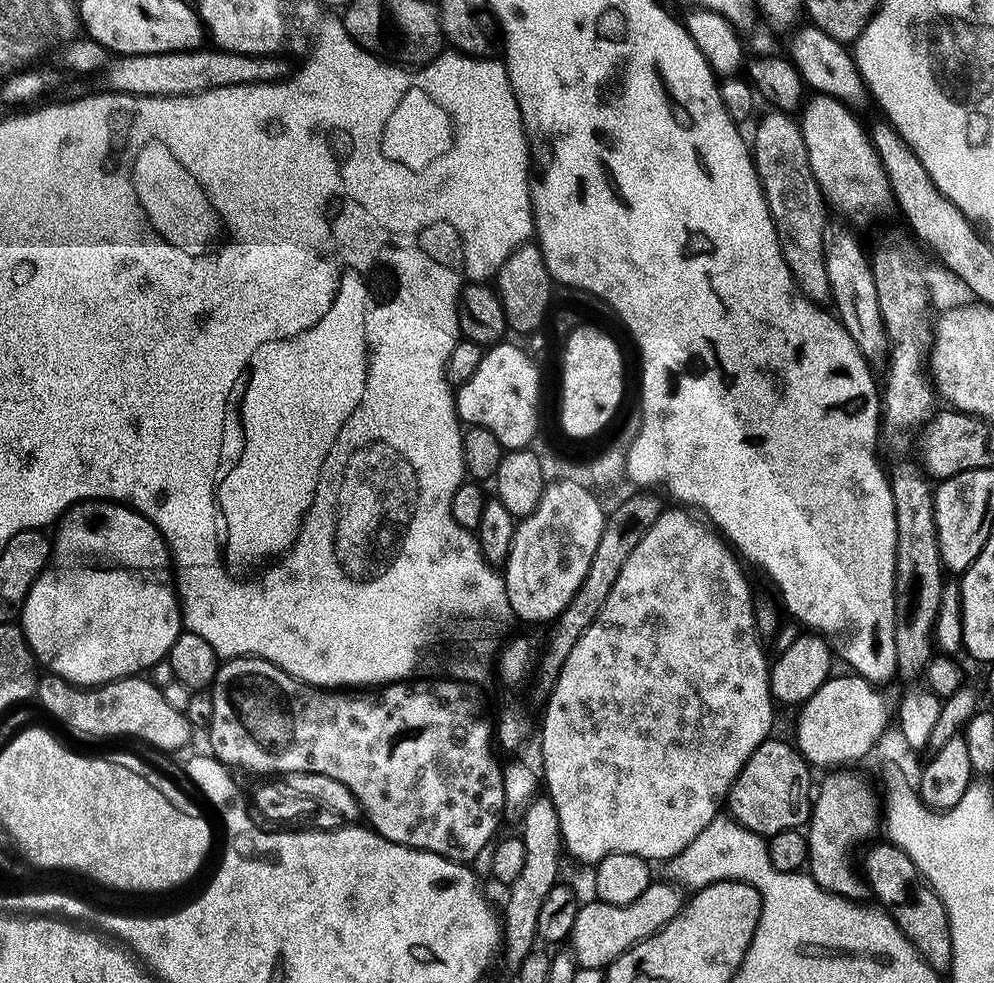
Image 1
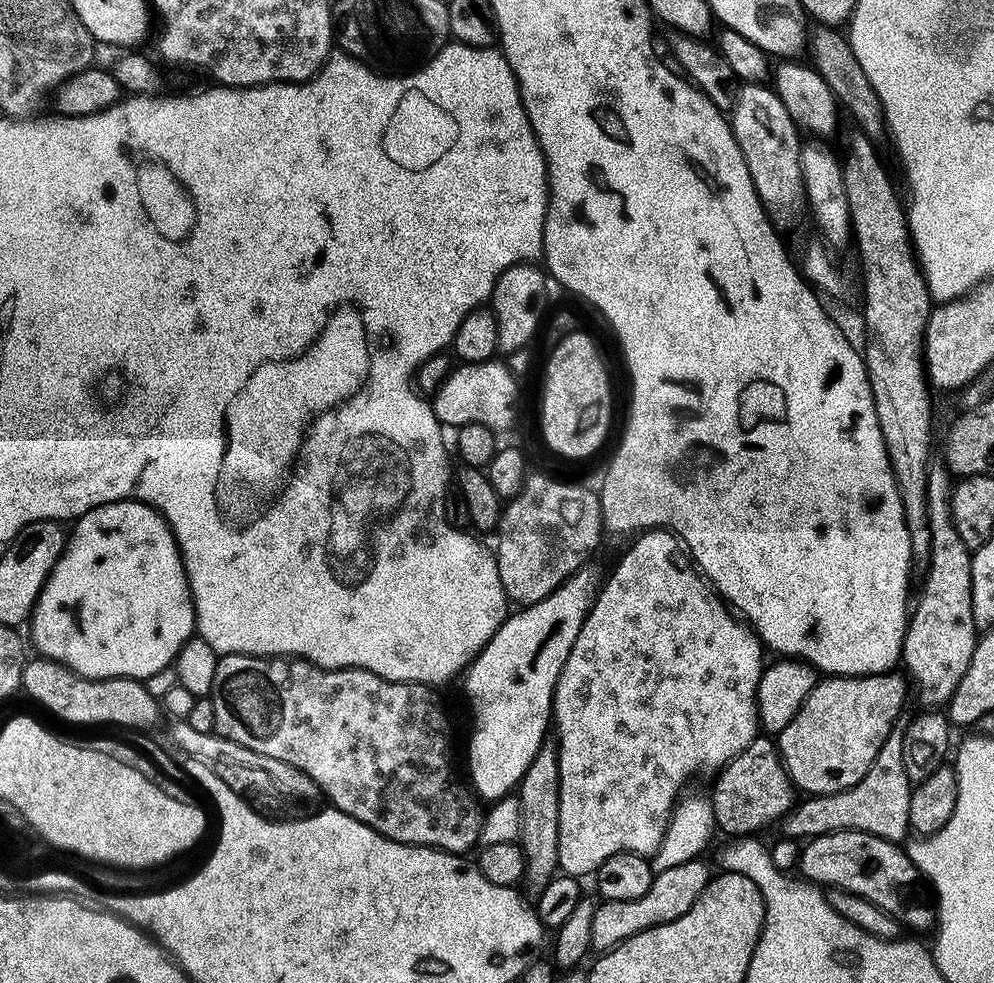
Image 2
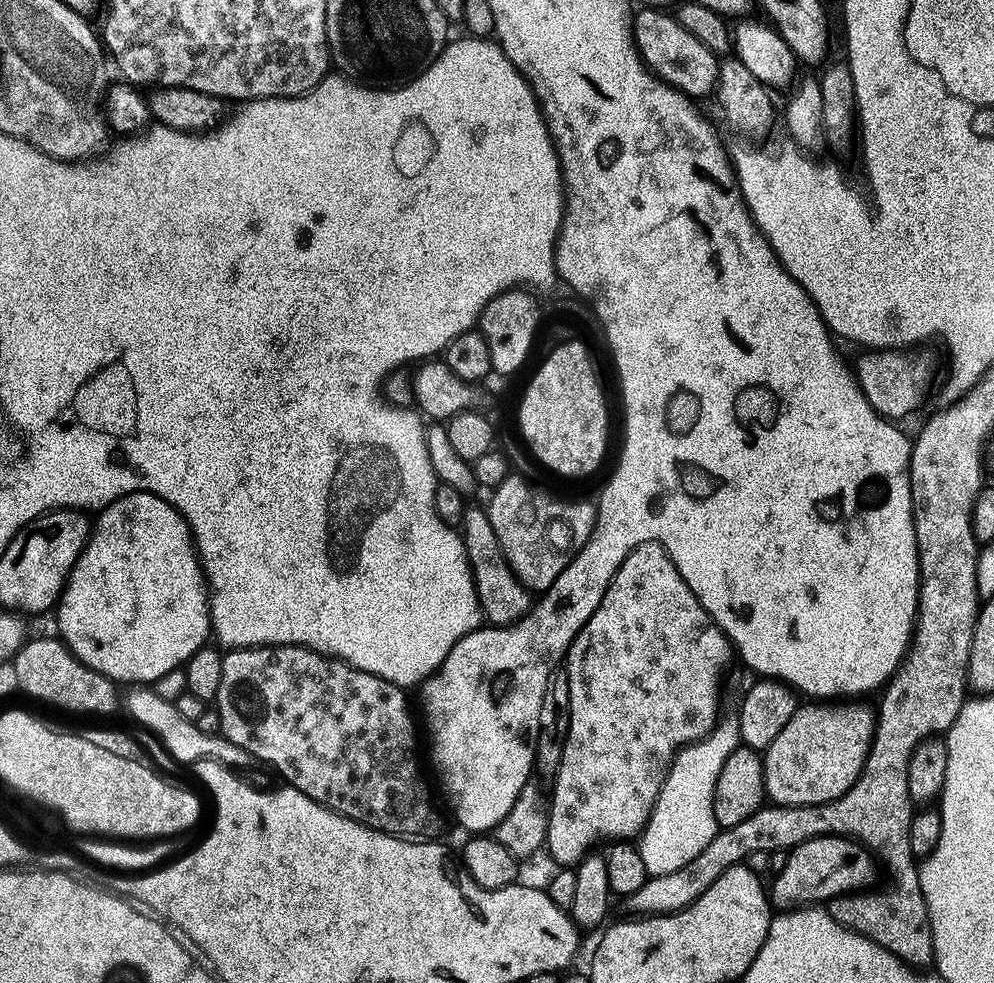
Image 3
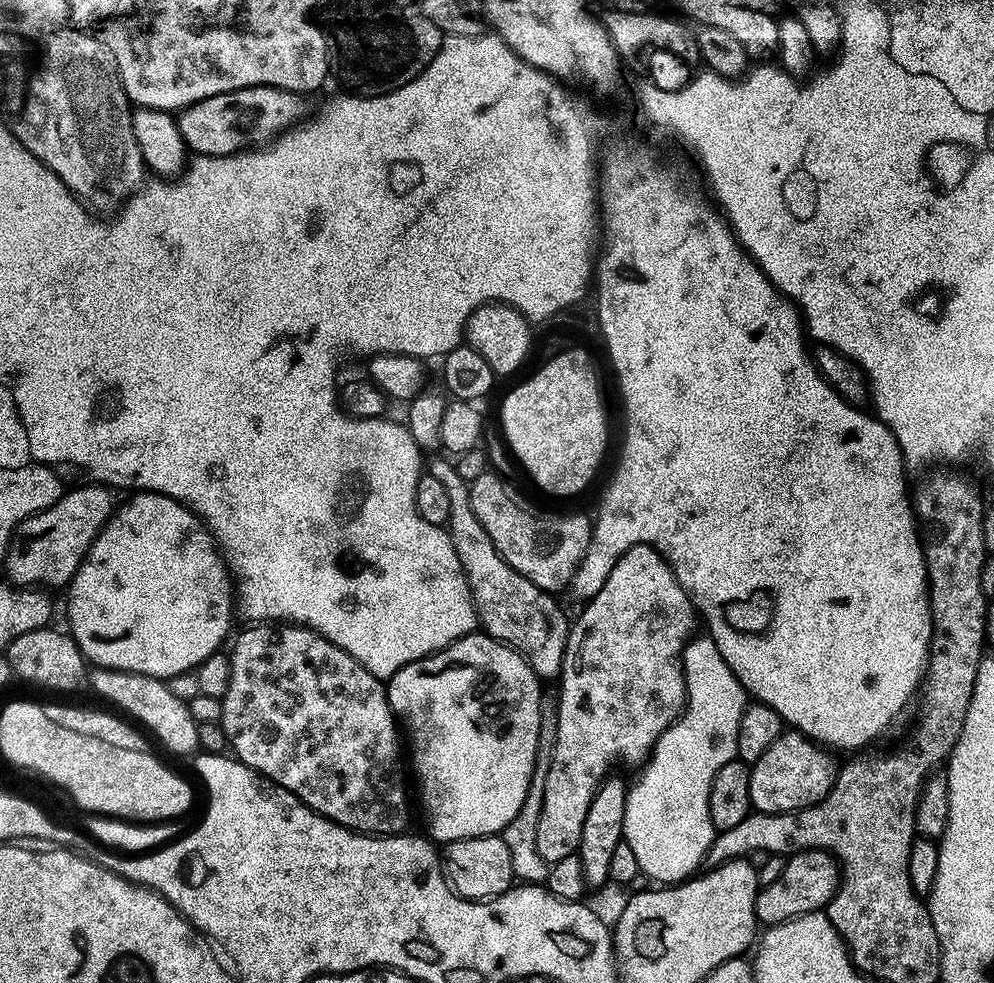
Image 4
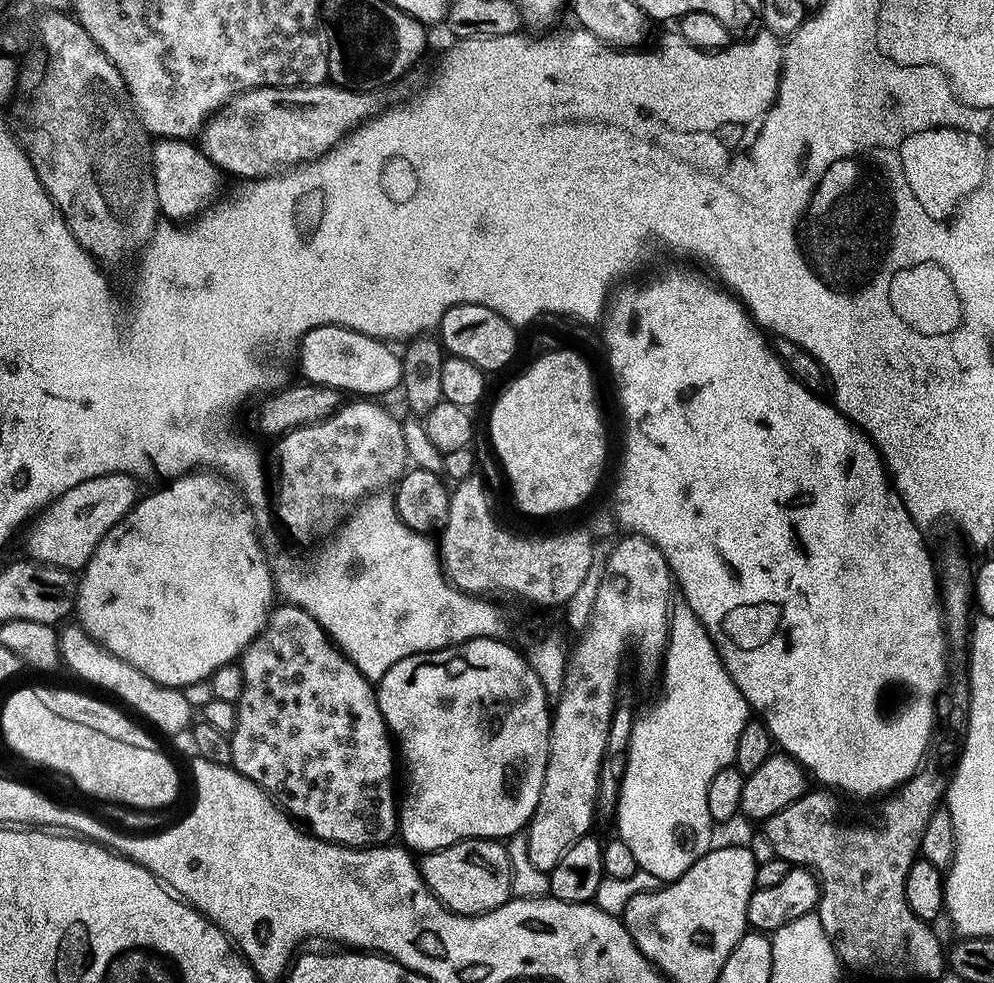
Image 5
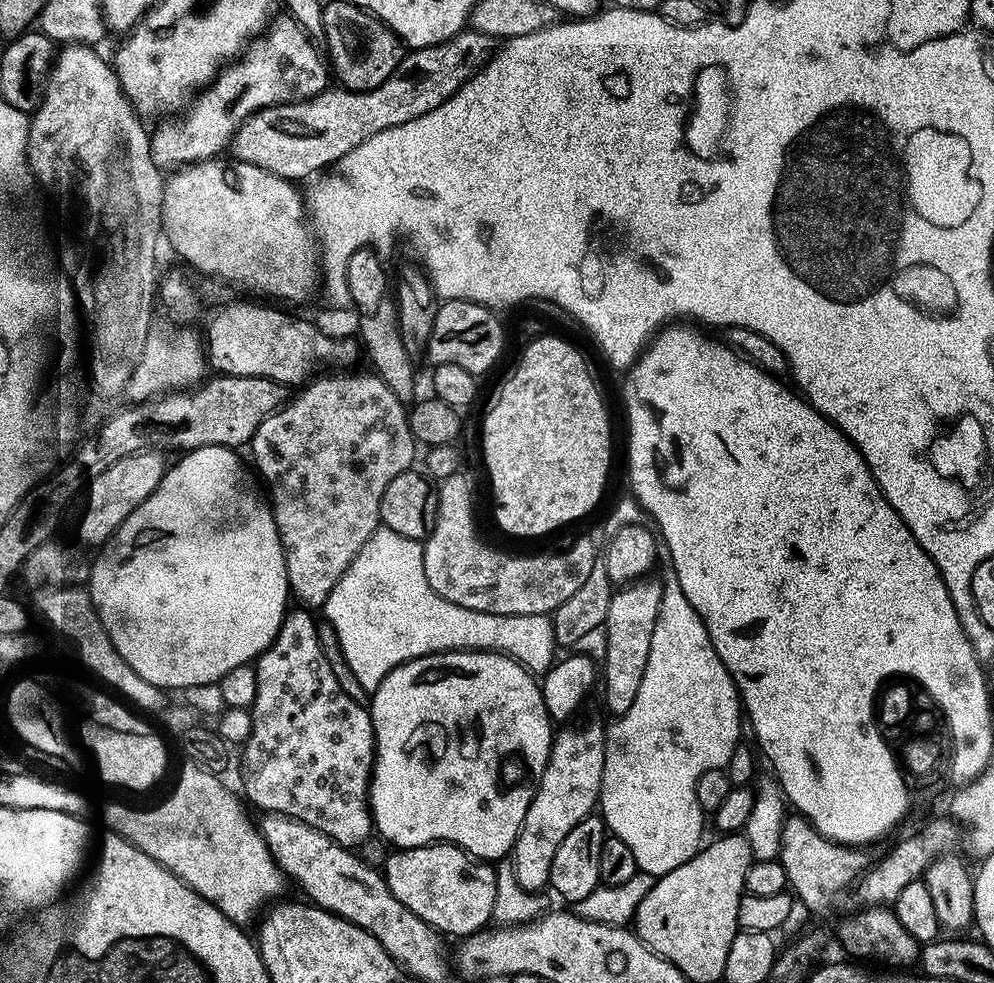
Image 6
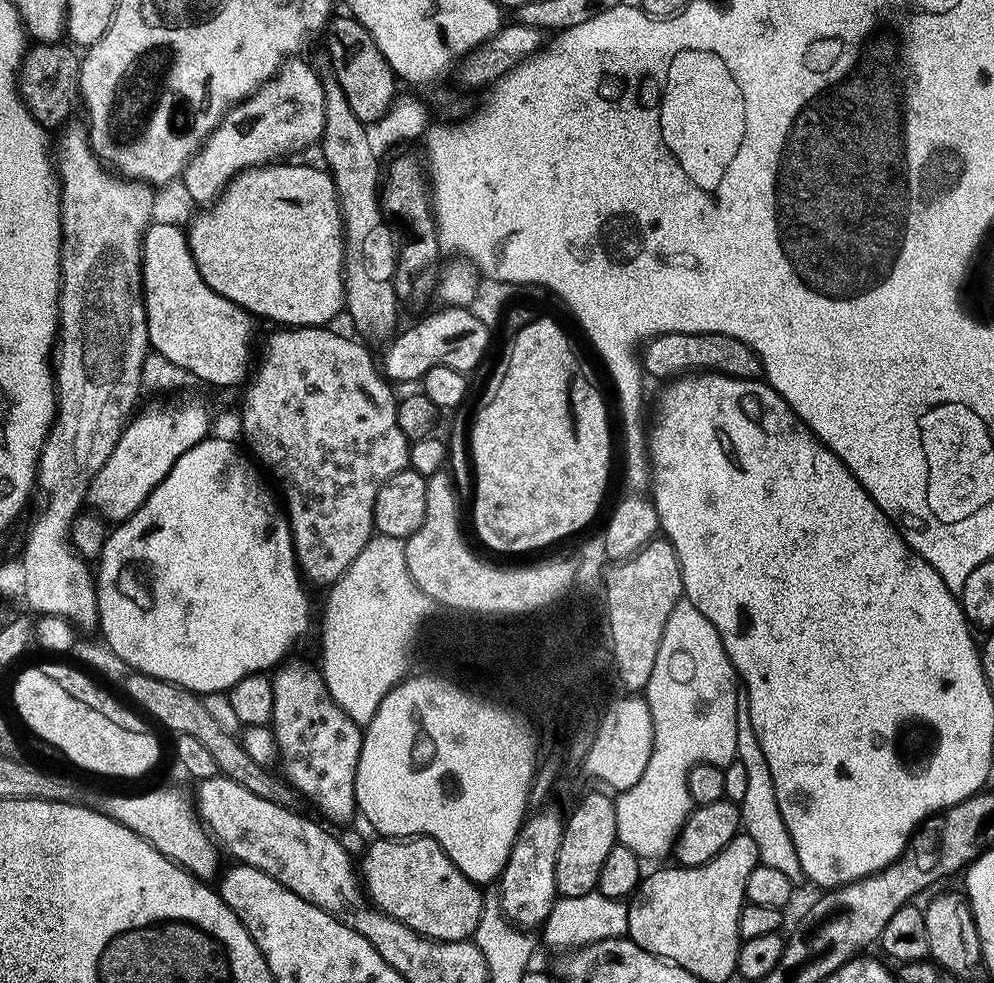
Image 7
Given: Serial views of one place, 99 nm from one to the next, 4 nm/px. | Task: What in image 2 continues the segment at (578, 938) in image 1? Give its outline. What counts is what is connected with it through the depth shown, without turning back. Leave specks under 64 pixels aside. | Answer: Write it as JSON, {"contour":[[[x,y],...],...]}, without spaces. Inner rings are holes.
{"contour":[[[704,858],[690,862],[682,862],[682,866],[670,866],[670,870],[655,873],[650,882],[650,890],[642,894],[642,898],[630,898],[630,902],[614,902],[601,899],[594,910],[591,923],[590,942],[597,953],[608,952],[616,948],[626,938],[634,934],[642,934],[642,930],[650,930],[654,926],[662,926],[666,922],[674,922],[674,918],[682,918],[690,906],[706,890],[710,873]]]}

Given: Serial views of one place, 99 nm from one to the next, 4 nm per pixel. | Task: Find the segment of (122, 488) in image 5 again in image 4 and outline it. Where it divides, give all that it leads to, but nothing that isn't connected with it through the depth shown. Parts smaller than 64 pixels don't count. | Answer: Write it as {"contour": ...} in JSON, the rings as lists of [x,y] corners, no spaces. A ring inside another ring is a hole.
{"contour":[[[81,484],[54,502],[54,506],[27,516],[17,526],[8,554],[2,560],[8,571],[7,579],[17,586],[43,586],[48,590],[63,589],[71,584],[72,575],[83,562],[96,535],[112,517],[112,496],[113,489],[103,484]]]}

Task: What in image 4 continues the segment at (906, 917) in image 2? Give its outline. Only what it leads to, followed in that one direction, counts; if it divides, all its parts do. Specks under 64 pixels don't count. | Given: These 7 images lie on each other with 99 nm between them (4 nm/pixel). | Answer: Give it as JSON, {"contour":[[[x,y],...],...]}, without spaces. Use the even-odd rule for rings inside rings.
{"contour":[[[820,848],[791,853],[785,859],[782,874],[774,882],[763,885],[756,893],[756,919],[761,925],[771,926],[793,920],[807,912],[827,909],[840,886],[842,873],[837,859]]]}

